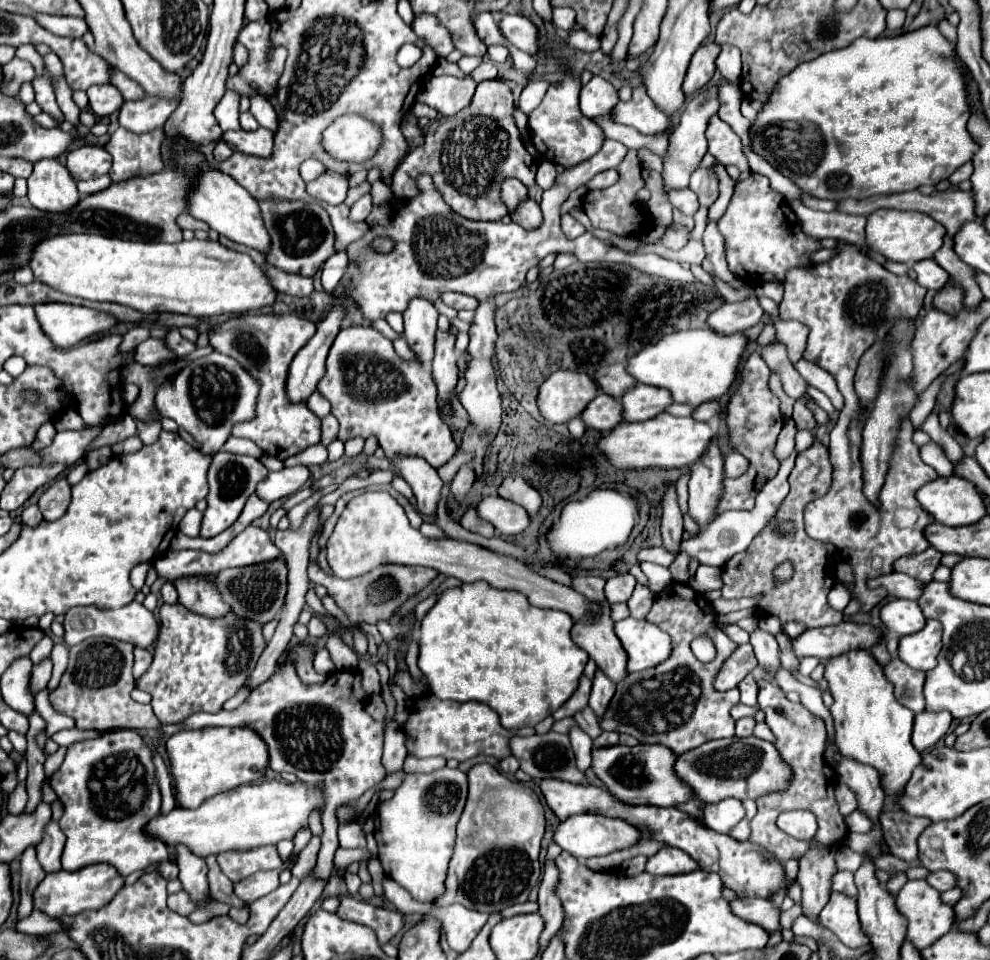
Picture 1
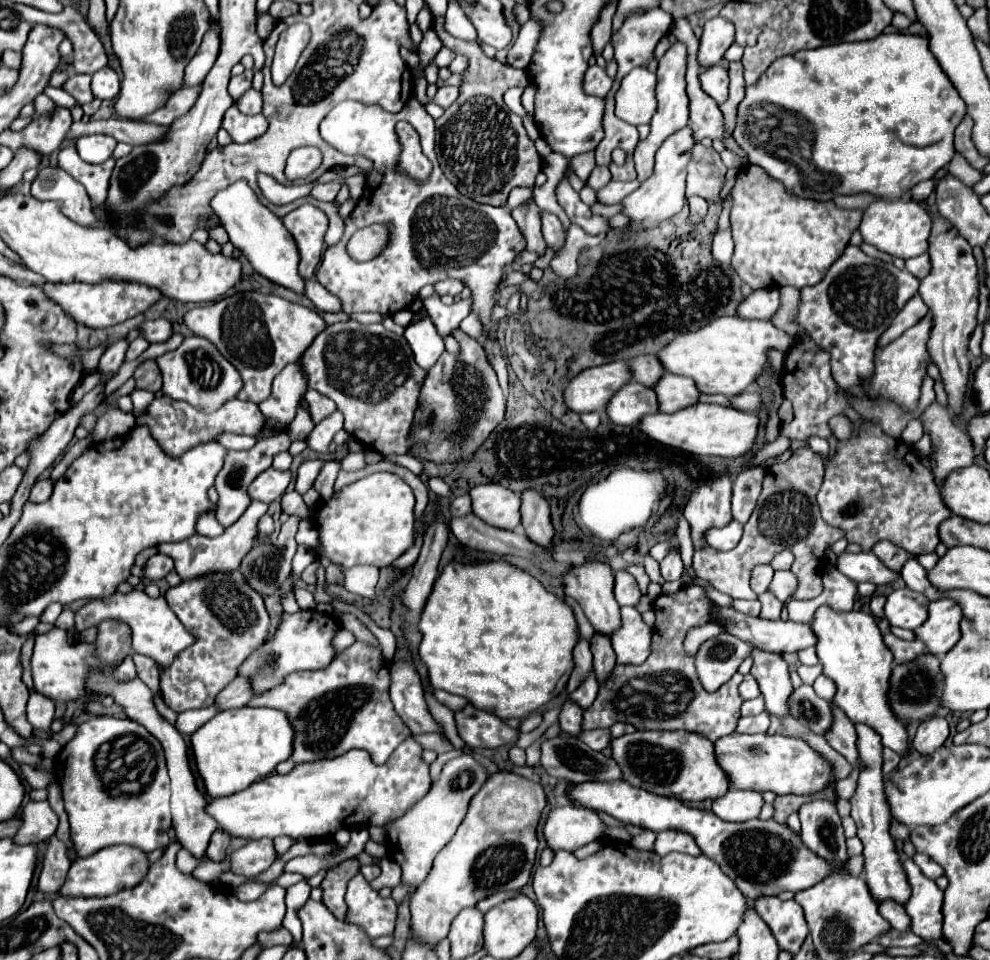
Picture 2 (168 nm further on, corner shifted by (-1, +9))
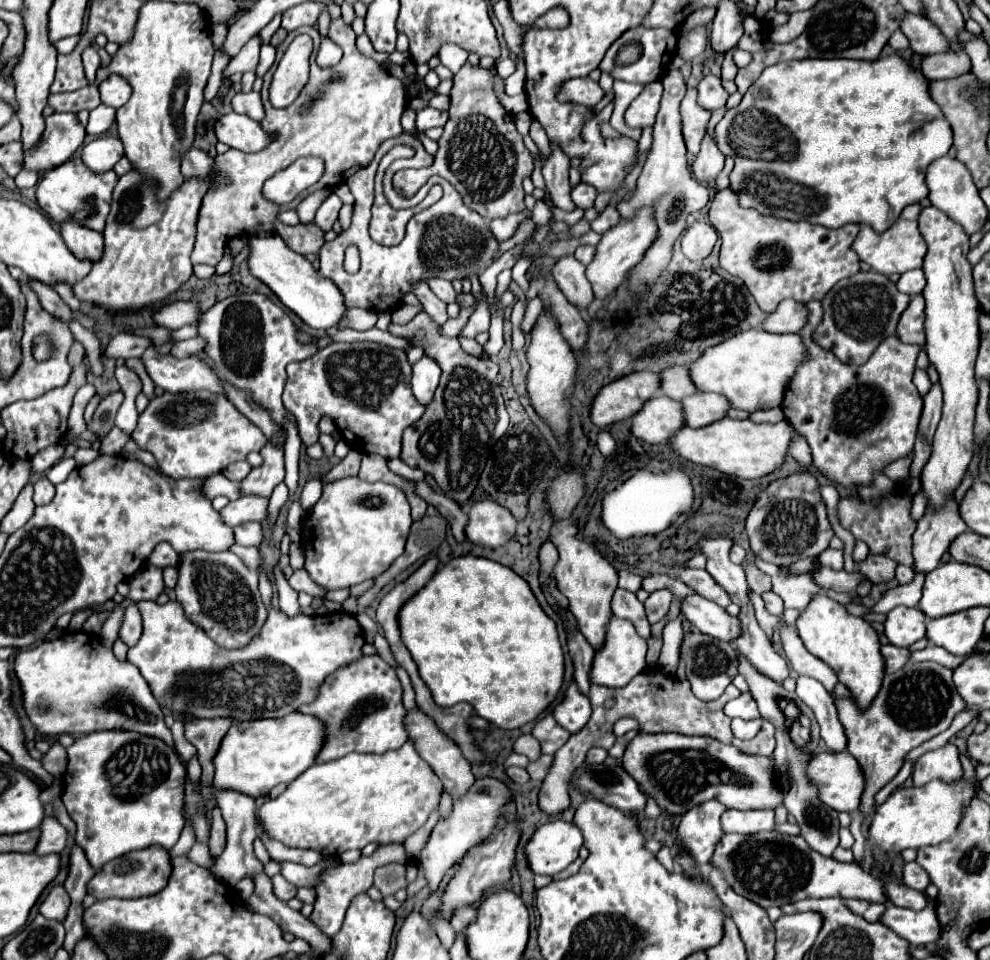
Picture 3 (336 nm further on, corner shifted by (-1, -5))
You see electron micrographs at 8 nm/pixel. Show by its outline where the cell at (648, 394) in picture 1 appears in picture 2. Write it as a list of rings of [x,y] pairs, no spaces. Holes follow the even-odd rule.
[[[667,374],[655,384],[655,392],[659,396],[659,410],[661,412],[677,412],[691,404],[699,402],[699,388],[691,378]]]

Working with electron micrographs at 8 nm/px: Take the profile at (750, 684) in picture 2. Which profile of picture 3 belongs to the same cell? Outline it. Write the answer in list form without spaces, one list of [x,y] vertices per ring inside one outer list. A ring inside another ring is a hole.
[[[743,692],[743,694],[737,696],[735,700],[727,702],[723,710],[725,710],[725,714],[731,716],[731,718],[751,720],[751,718],[757,718],[757,716],[759,716],[757,704],[755,704],[755,700],[753,700],[753,696],[751,696],[749,692]]]

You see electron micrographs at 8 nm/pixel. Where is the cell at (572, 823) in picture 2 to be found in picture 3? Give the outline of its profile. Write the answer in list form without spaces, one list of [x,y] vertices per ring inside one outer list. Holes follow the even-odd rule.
[[[555,820],[539,826],[525,846],[525,854],[533,874],[555,876],[565,870],[583,846],[583,834],[573,822]]]

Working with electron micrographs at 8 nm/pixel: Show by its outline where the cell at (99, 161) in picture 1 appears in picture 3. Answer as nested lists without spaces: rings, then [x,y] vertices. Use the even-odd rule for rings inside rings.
[[[105,136],[89,142],[81,150],[81,160],[91,172],[107,172],[111,170],[119,158],[123,156],[123,144],[115,136]]]

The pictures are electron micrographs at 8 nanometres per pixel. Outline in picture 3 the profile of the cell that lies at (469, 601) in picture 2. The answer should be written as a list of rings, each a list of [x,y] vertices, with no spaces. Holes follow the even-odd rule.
[[[479,556],[453,558],[427,582],[427,588],[401,612],[403,642],[407,644],[421,678],[439,706],[469,702],[475,714],[489,724],[515,730],[533,722],[559,694],[565,674],[565,654],[557,624],[543,612],[529,584],[511,568]]]

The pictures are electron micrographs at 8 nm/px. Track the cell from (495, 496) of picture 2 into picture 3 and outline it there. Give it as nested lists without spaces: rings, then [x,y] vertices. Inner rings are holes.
[[[479,500],[469,510],[469,524],[465,534],[473,544],[499,548],[515,536],[515,530],[515,516],[493,500]]]

